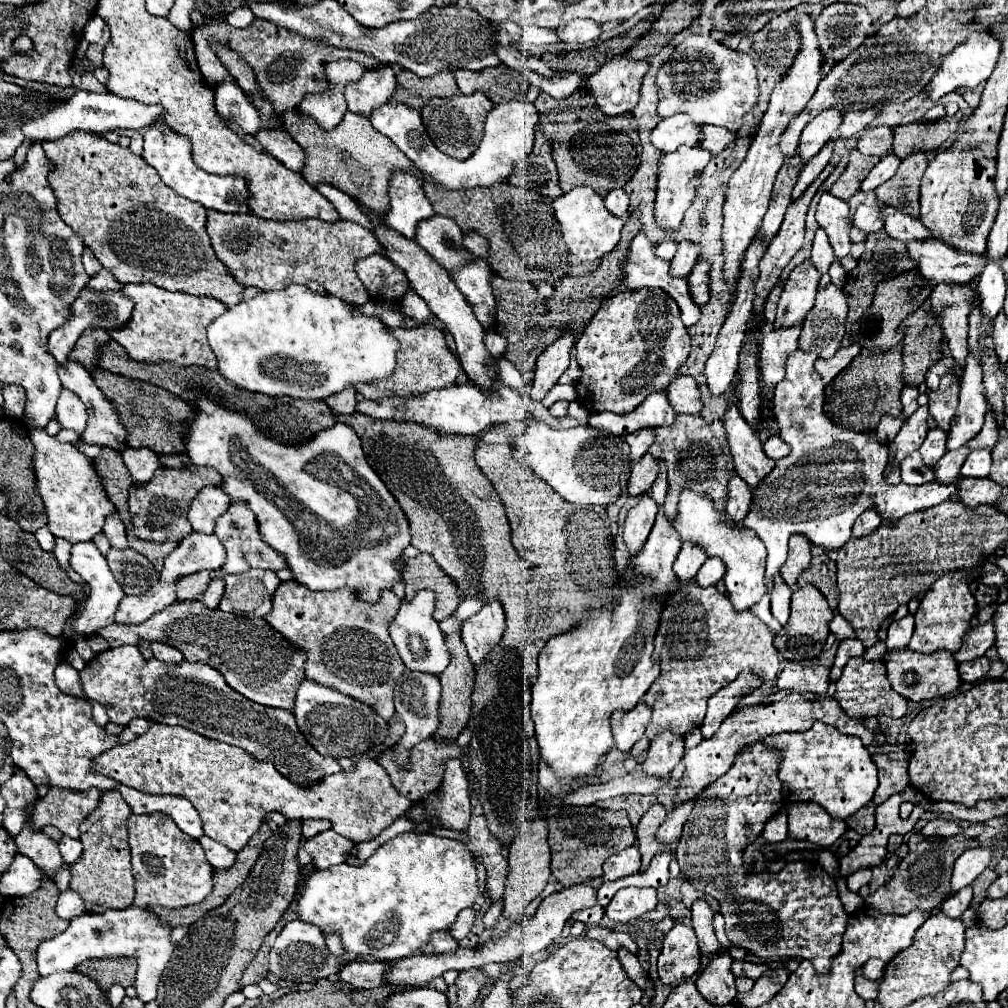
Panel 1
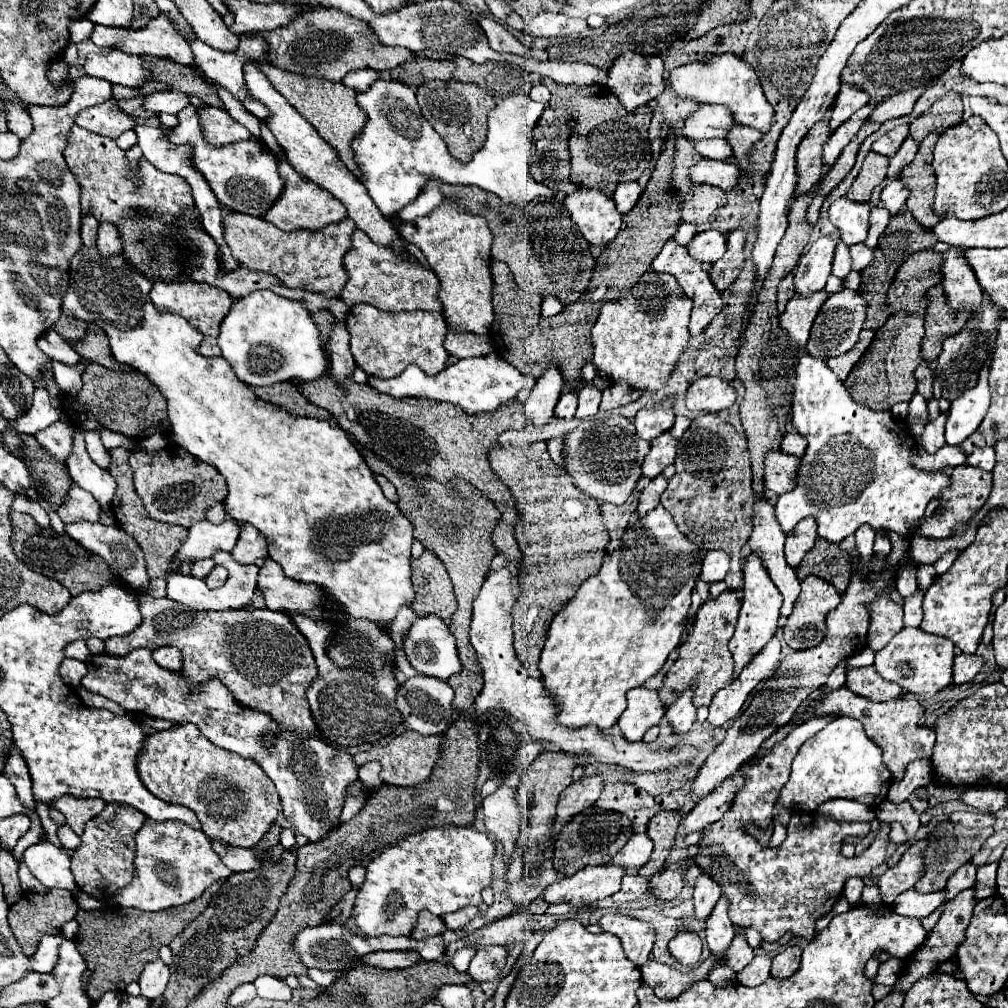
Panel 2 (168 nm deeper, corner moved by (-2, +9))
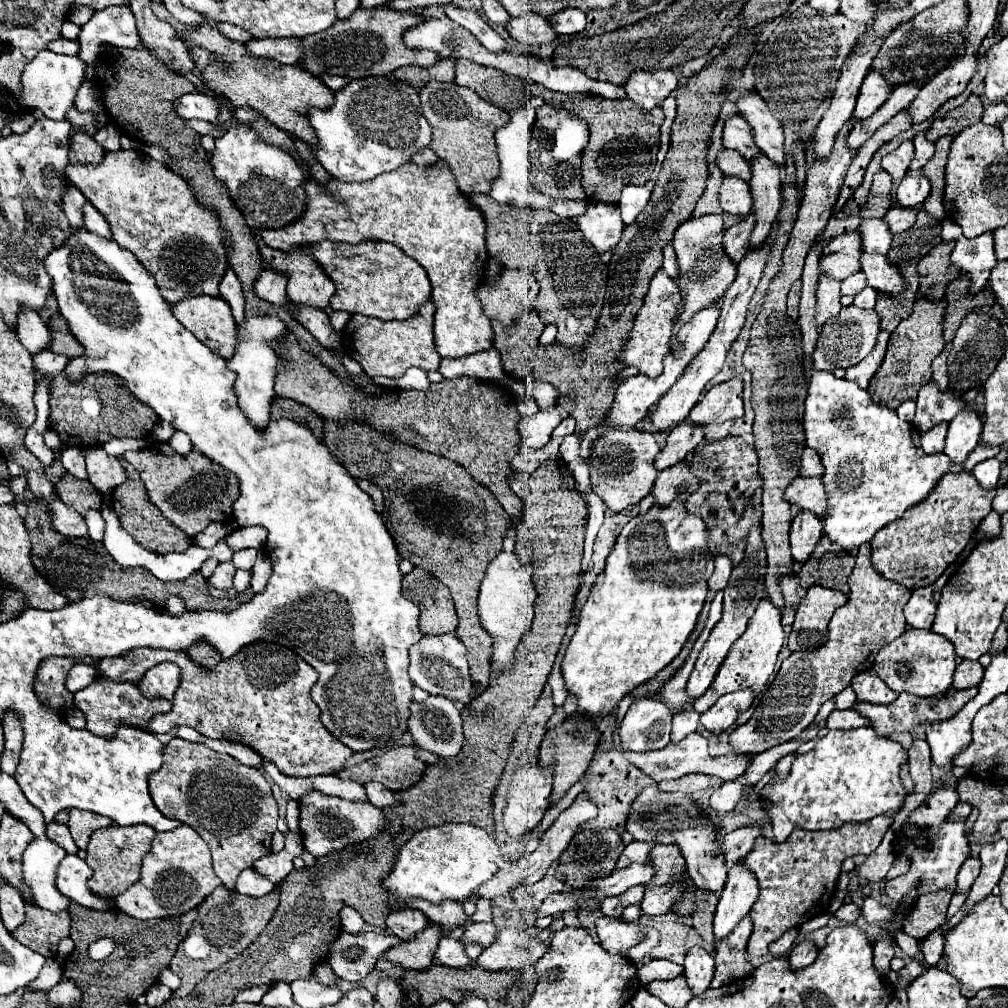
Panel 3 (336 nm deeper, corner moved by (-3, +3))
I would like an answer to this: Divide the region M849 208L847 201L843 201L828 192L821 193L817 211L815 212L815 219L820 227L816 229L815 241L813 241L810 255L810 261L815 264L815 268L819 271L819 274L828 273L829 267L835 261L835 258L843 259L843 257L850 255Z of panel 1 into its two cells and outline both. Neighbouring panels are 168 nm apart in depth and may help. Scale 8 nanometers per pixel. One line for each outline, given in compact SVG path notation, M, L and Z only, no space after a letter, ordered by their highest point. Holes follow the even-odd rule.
M821 193L815 219L825 230L836 258L850 255L850 214L847 201L831 193Z
M818 227L815 233L815 241L813 241L813 248L811 249L810 261L815 264L815 268L819 274L828 273L831 263L835 261L835 254L829 243L825 230Z

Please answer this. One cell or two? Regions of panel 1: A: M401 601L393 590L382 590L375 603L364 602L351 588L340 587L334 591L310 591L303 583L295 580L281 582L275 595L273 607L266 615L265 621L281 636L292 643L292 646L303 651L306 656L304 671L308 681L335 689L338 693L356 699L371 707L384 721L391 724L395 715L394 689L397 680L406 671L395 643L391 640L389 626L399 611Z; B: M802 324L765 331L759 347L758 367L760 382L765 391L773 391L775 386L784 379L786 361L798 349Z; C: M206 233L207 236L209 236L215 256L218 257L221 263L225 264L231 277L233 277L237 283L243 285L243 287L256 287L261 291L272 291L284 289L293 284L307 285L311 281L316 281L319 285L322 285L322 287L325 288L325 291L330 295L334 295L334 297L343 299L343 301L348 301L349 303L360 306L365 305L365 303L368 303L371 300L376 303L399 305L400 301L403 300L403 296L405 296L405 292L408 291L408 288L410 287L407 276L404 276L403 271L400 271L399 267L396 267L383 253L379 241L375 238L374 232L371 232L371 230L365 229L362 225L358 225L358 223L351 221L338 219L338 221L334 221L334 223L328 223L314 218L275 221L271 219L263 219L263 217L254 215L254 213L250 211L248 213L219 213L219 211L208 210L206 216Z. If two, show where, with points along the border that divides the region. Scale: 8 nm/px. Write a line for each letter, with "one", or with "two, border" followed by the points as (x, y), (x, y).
A: one
B: one
C: two, border (381, 251), (361, 257), (353, 265), (358, 278), (371, 299)

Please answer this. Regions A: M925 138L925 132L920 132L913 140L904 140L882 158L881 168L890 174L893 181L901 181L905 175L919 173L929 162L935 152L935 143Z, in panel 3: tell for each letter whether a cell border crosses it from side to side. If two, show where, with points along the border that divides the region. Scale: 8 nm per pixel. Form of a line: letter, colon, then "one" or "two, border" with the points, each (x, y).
A: two, border (913, 140), (913, 155), (906, 170), (907, 174)

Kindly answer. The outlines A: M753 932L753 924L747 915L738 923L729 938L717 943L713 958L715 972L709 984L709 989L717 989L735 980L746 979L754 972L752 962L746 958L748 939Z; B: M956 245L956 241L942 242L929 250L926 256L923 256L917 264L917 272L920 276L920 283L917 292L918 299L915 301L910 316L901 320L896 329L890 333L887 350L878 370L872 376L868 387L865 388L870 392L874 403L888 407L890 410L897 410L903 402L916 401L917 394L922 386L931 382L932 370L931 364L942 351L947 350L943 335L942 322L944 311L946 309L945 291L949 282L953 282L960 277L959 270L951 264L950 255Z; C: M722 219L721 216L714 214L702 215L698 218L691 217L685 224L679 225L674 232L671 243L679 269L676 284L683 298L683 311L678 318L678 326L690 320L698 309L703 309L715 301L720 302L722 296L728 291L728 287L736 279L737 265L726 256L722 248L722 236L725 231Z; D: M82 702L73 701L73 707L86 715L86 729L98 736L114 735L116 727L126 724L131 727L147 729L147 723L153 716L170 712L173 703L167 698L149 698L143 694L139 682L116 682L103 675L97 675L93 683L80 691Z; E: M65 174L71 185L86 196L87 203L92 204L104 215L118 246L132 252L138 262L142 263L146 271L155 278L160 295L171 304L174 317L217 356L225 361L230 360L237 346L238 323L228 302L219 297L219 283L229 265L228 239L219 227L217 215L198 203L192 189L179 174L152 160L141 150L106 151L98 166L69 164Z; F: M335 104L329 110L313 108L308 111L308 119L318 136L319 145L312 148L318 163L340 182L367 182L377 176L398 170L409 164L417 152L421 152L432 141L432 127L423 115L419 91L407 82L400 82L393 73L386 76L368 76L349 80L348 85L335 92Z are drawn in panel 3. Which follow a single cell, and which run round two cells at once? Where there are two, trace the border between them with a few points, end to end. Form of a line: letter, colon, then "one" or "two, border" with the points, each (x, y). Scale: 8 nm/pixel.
A: one
B: two, border (918, 298), (924, 296), (931, 301), (944, 299)
C: one
D: one
E: two, border (218, 296), (199, 293), (183, 295), (171, 304)
F: one

